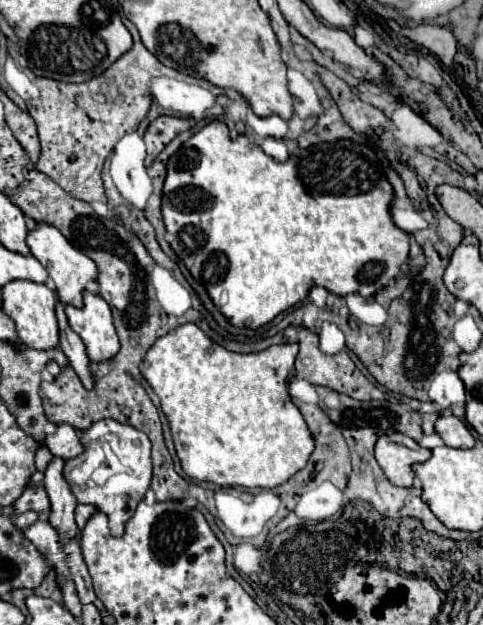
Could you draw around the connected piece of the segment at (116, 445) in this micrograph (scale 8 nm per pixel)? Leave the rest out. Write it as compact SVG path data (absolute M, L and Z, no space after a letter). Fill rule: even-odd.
M103 418L93 422L87 430L81 432L81 444L83 444L83 452L77 458L71 458L65 462L63 476L71 486L71 492L75 494L77 502L91 504L99 512L107 514L111 534L121 536L125 522L135 514L137 504L143 500L151 484L151 442L145 432L111 418ZM107 448L117 456L117 460L125 468L109 468L107 478L101 478L101 474L97 476L97 472L107 460L107 454L105 454Z

